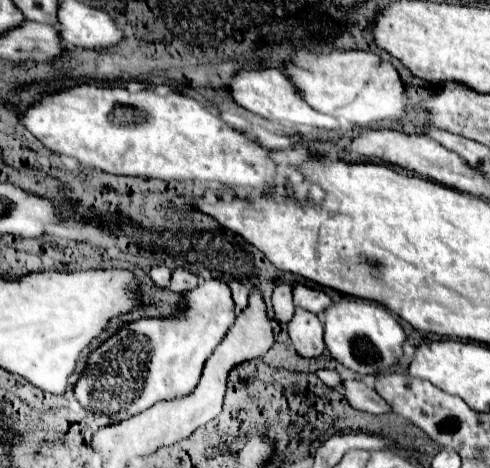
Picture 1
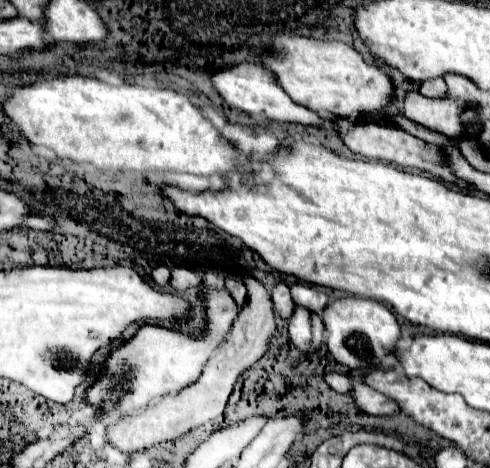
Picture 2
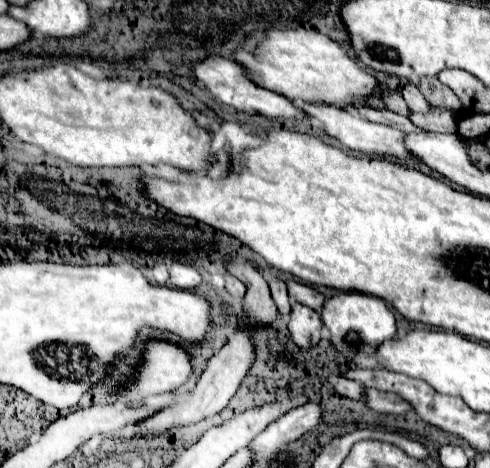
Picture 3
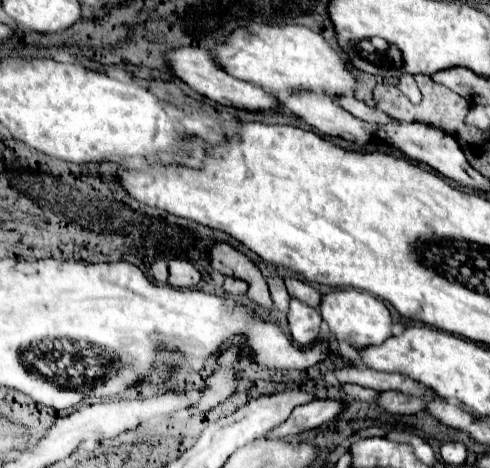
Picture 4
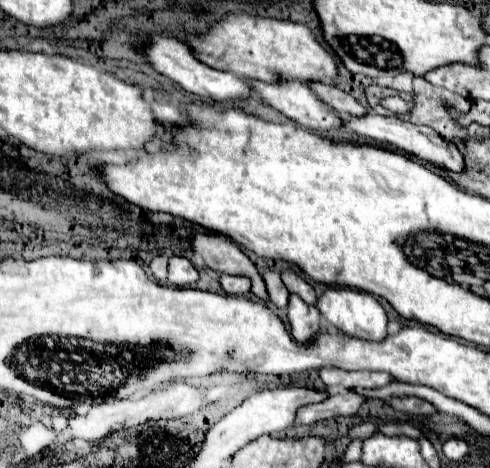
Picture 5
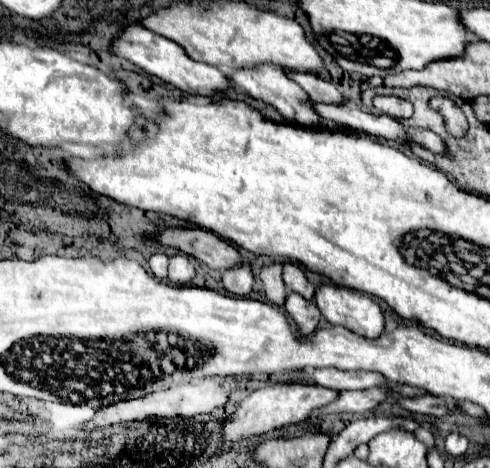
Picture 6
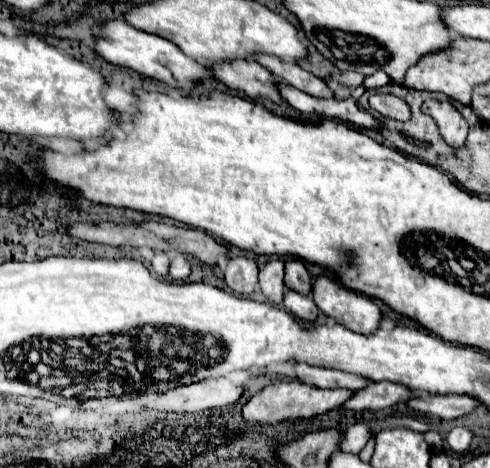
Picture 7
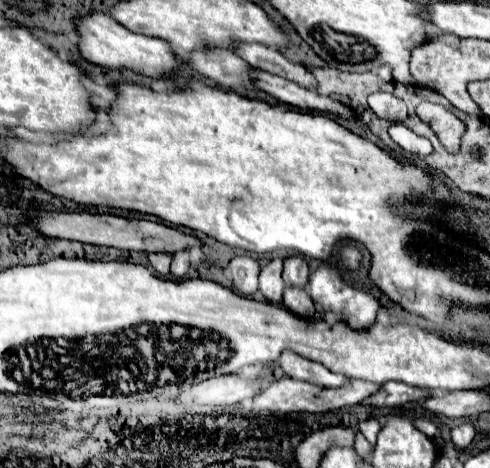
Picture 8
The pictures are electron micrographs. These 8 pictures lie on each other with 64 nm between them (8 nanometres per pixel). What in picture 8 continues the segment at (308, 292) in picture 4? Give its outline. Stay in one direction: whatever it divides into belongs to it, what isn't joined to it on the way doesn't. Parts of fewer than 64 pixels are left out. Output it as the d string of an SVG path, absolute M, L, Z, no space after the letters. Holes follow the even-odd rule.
M292 256L284 260L284 282L288 286L304 288L308 282L308 276L310 276L310 270L302 256Z

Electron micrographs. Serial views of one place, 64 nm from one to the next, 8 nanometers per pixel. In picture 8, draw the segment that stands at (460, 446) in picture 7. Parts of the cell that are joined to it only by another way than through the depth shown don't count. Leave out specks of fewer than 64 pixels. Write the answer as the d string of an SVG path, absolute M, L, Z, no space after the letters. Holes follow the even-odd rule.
M460 424L452 430L452 444L456 448L466 448L474 438L474 426L472 424Z

